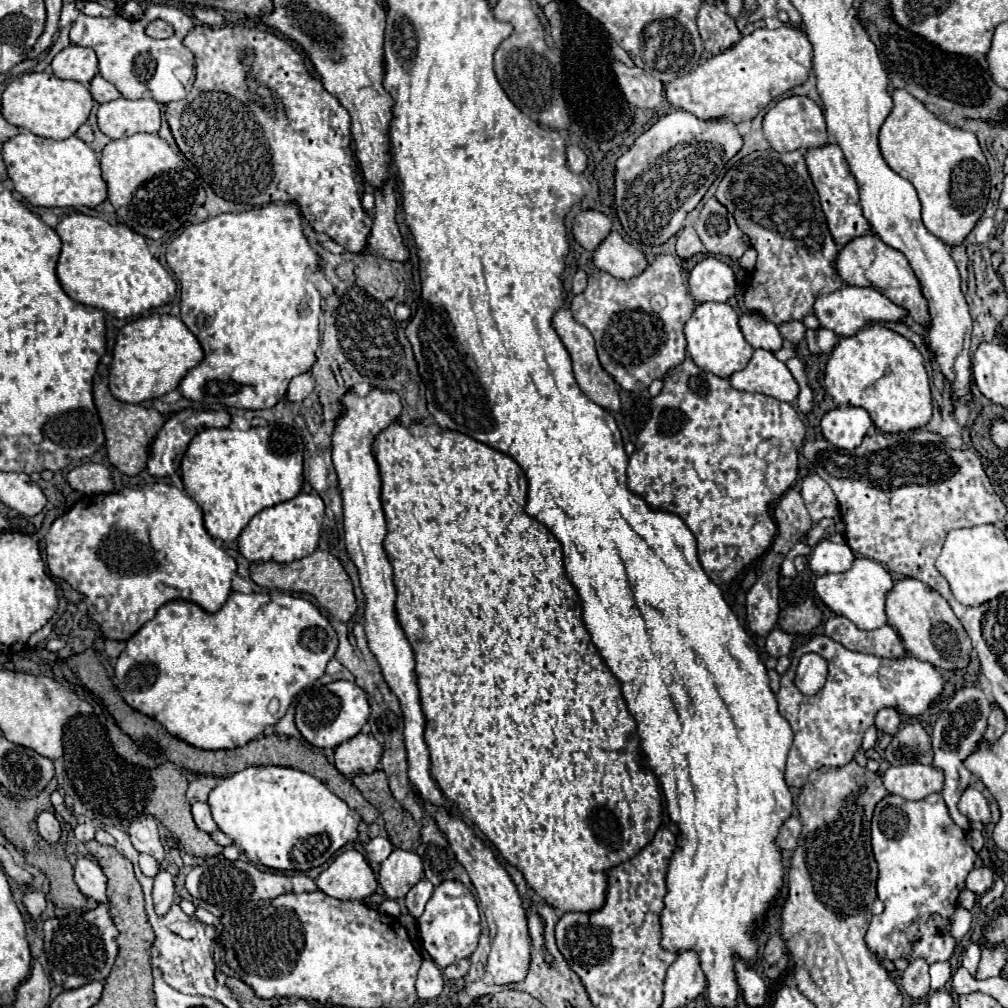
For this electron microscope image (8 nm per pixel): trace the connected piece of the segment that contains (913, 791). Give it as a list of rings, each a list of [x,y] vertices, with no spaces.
[[[908,763],[888,767],[882,775],[882,781],[888,793],[918,801],[932,793],[940,793],[944,785],[944,775],[940,775],[940,771],[936,771],[932,765]]]

